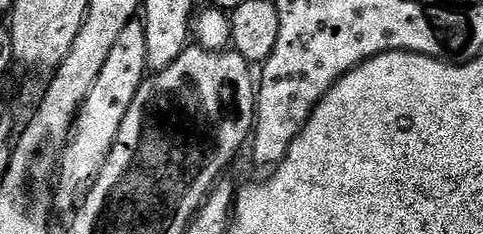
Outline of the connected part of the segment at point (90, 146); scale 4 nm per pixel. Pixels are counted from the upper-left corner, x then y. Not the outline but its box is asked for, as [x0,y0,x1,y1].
[57,18,148,208]

